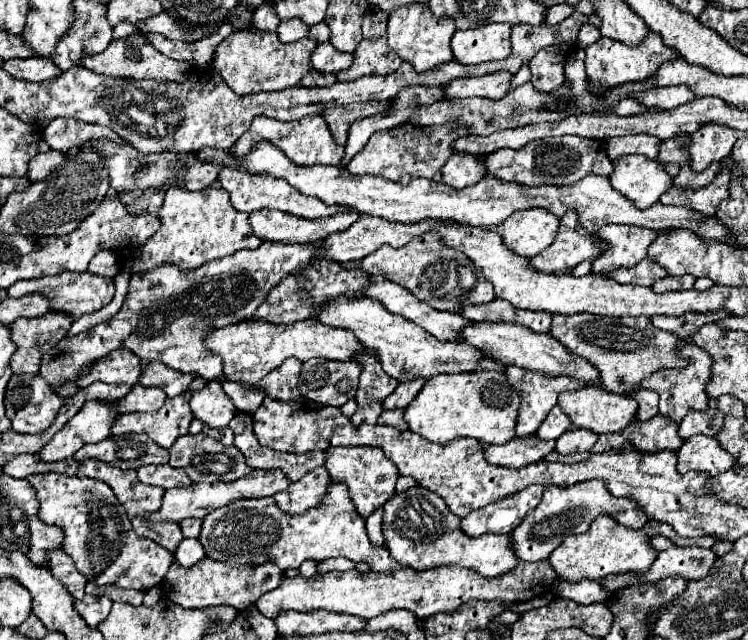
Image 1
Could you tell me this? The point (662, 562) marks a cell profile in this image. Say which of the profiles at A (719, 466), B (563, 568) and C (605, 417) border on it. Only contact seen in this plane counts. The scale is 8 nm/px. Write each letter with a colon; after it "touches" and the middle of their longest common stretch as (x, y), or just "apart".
A: apart
B: touches (634, 572)
C: apart

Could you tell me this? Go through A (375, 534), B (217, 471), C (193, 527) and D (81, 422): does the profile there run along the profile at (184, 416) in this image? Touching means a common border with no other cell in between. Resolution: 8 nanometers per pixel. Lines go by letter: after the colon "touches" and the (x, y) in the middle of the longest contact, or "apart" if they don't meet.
A: apart
B: touches (177, 438)
C: apart
D: touches (113, 424)

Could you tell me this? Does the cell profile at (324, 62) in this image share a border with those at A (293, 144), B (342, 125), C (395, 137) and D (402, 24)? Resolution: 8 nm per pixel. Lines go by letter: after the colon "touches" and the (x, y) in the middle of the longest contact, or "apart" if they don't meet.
A: apart
B: apart
C: apart
D: apart

